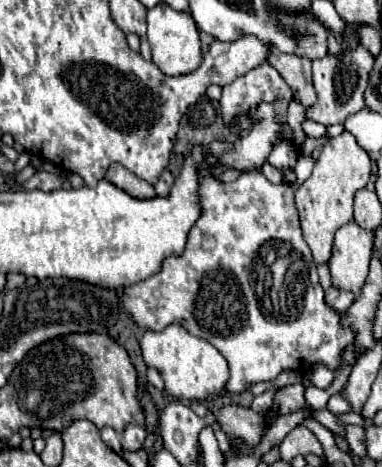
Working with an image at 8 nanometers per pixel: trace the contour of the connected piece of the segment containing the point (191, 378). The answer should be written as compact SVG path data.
M171 324L163 332L147 330L143 334L143 338L141 338L141 354L143 354L145 366L147 368L155 368L161 374L163 382L165 382L165 390L169 394L173 394L175 398L179 398L179 400L205 400L207 394L223 392L223 384L227 382L227 362L223 360L223 356L219 354L219 350L213 348L207 340L189 334L179 324Z

